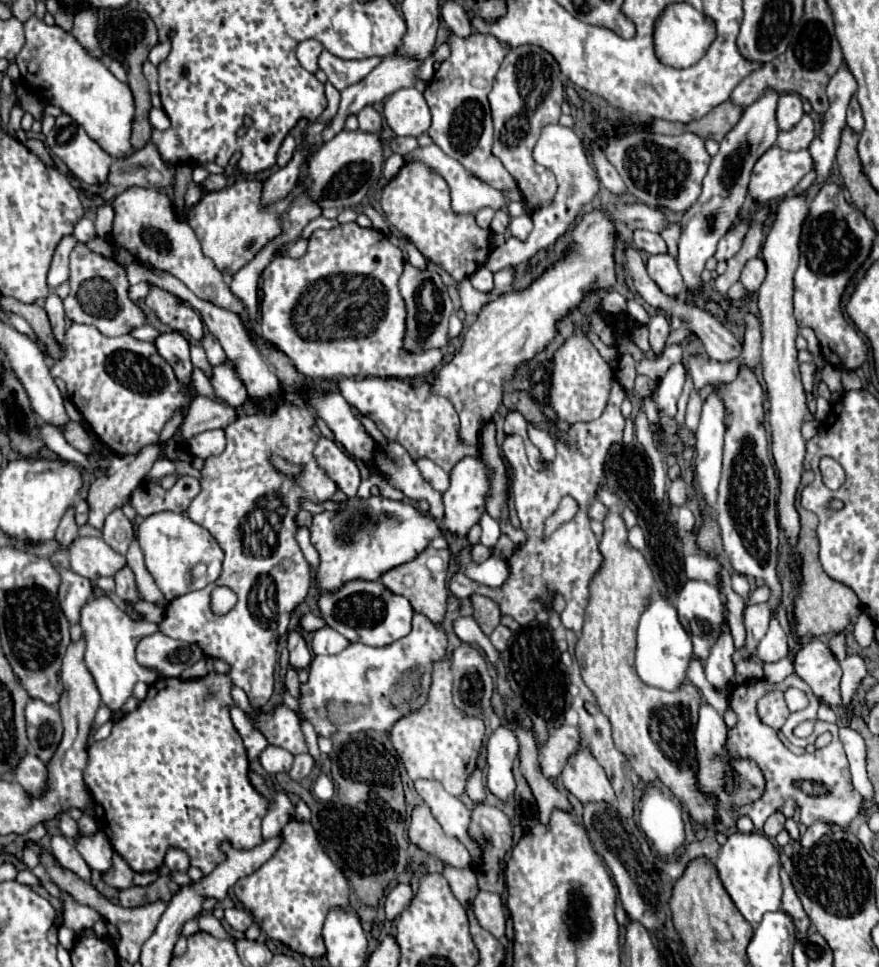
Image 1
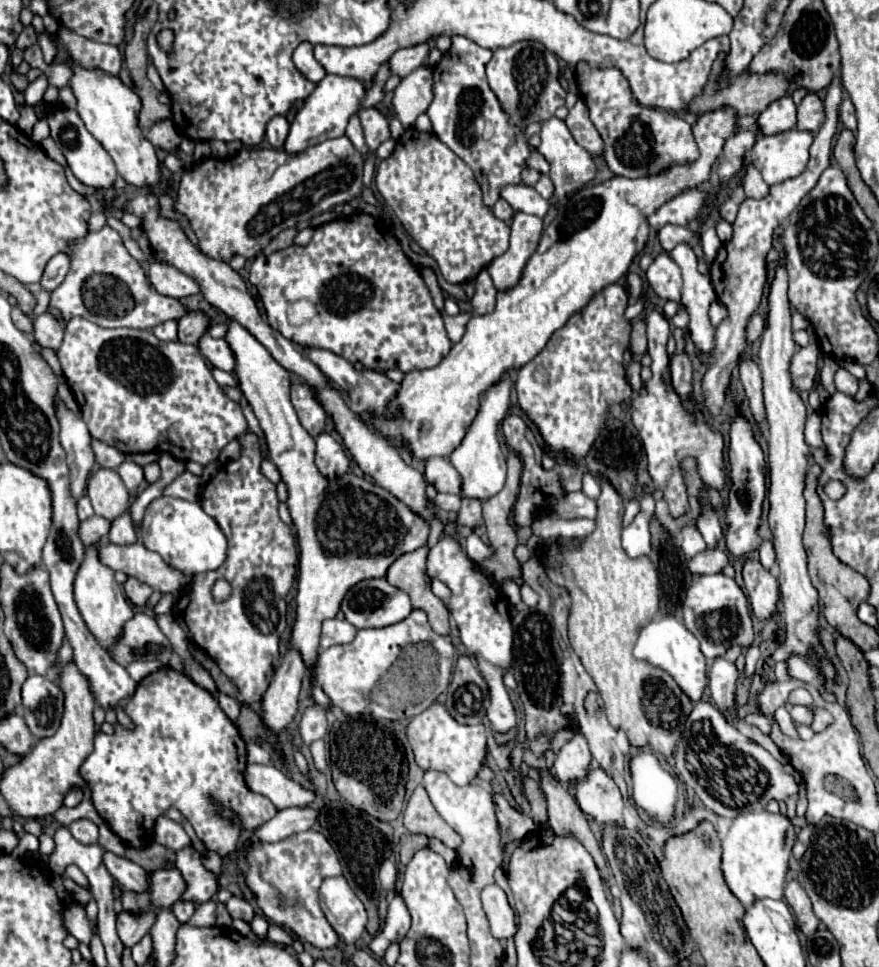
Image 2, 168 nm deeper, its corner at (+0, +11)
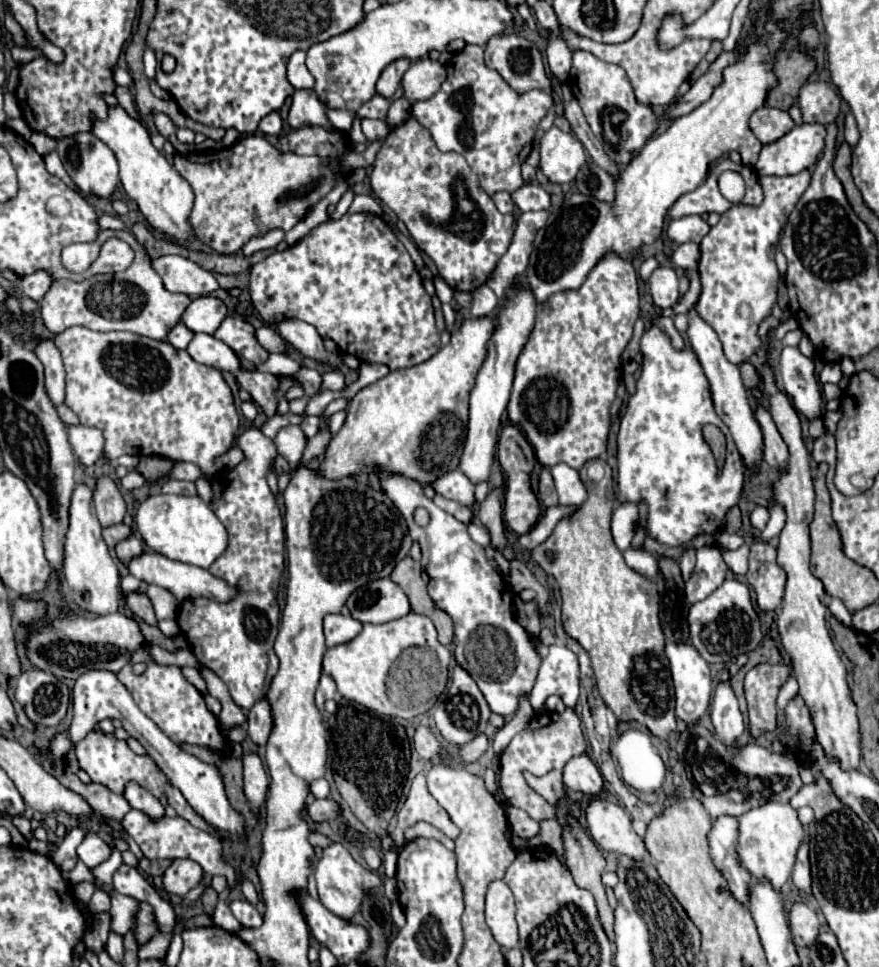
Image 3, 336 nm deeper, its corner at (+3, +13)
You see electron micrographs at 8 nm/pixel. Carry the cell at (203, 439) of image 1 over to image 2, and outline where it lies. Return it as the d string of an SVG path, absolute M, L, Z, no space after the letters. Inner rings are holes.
M76 316L72 320L66 322L66 330L64 330L64 340L62 340L62 346L58 348L58 360L62 364L62 370L64 370L64 376L66 376L66 382L76 398L76 402L80 404L80 410L84 410L84 422L88 424L88 430L94 438L118 448L120 452L124 454L132 454L132 452L170 452L174 458L178 460L194 460L202 466L206 466L208 462L216 460L218 454L222 452L222 448L234 440L236 436L248 432L248 422L242 414L242 408L238 402L232 402L218 386L218 382L212 378L210 374L210 368L206 364L206 360L202 358L198 346L192 346L192 344L178 344L178 342L162 342L158 340L150 330L132 330L132 328L114 328L114 330L108 330L108 328L100 328L98 324L82 318L82 316ZM100 360L110 360L110 374L102 368L102 362Z

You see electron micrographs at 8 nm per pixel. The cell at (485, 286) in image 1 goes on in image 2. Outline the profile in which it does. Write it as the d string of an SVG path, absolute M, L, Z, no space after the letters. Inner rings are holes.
M486 268L476 276L474 280L476 284L476 294L472 298L472 308L476 314L488 314L494 310L494 302L496 302L496 286L490 280L490 274L486 272Z

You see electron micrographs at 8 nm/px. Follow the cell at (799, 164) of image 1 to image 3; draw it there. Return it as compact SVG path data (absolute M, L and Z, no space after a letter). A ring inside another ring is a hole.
M801 124L773 144L763 146L755 170L761 176L799 174L815 166L825 148L823 124Z

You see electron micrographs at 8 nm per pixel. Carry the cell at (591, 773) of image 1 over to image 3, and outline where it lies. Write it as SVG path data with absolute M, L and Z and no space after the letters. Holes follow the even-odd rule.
M593 798L587 808L587 826L593 842L607 852L629 856L631 860L645 860L647 848L631 828L629 814L615 802Z

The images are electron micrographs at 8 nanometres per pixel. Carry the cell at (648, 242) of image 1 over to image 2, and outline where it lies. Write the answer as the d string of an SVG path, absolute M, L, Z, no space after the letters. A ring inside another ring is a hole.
M666 224L666 226L662 226L660 230L658 230L658 240L660 240L660 244L662 244L662 248L666 250L666 252L670 252L676 244L680 244L680 242L688 242L688 244L692 244L694 246L694 250L698 252L698 256L700 256L700 246L698 246L698 242L696 242L696 234L690 230L690 228L684 228L684 226L674 226L674 224Z

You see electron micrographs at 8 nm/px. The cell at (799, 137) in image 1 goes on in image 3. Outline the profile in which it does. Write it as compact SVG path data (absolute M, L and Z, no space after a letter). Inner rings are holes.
M807 82L799 92L799 108L805 122L827 126L841 112L841 96L827 82Z

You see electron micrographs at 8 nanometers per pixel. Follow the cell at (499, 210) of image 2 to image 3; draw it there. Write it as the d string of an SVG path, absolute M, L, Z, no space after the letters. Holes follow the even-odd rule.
M495 192L491 198L493 198L493 202L495 202L495 206L497 206L497 210L499 210L499 212L509 214L509 212L513 212L513 210L515 210L515 204L513 204L513 200L511 200L511 194L509 194L509 192Z

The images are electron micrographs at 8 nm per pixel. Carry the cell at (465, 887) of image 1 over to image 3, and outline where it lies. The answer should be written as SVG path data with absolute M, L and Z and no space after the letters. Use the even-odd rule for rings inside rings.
M417 822L417 824L413 824L413 826L409 826L405 830L405 840L413 840L413 838L419 838L419 836L423 836L423 838L435 838L435 840L443 842L449 850L455 848L455 844L453 844L451 838L447 838L441 830L437 830L435 826L431 826L427 822Z

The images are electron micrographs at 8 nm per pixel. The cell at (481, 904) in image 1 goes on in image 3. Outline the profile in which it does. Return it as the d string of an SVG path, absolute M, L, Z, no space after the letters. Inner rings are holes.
M503 880L491 882L487 890L485 918L499 946L507 950L519 946L519 934L515 922L515 900L509 886Z

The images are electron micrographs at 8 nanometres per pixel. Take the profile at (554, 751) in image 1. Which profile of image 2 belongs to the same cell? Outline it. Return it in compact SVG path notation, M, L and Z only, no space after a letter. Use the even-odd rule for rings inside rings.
M572 722L572 738L558 750L554 760L554 774L560 782L572 782L586 776L586 768L590 766L592 754L588 750L586 738L580 732L580 726Z

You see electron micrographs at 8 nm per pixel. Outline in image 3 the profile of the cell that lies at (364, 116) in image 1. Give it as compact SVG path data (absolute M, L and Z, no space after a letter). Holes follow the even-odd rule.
M363 120L363 134L367 136L369 142L373 140L383 140L389 134L389 126L383 120Z

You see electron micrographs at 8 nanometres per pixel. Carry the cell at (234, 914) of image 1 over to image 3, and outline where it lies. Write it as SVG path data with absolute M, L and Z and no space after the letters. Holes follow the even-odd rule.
M233 900L231 902L231 912L233 916L241 922L241 926L245 928L259 928L263 924L261 914L255 910L255 906L251 906L247 900Z

